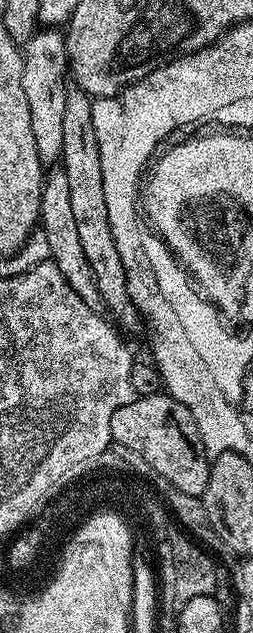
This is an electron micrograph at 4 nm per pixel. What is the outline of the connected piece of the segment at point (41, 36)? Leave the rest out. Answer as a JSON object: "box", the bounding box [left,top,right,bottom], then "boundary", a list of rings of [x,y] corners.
{"box":[22,28,69,164],"boundary":[[[41,28],[22,48],[22,92],[26,92],[26,104],[30,104],[30,128],[34,128],[34,144],[44,164],[60,162],[62,152],[62,112],[66,112],[66,96],[69,87],[64,78],[69,73],[66,38],[59,29]]]}

